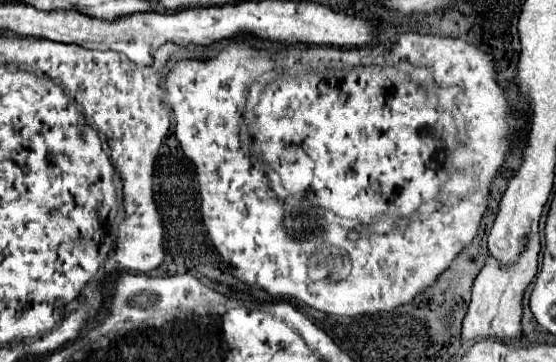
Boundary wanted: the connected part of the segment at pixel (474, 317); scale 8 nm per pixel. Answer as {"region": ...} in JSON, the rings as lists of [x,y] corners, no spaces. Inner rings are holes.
{"region":[[[533,235],[521,253],[521,257],[515,263],[501,265],[493,255],[487,257],[483,269],[475,277],[473,283],[473,297],[467,309],[467,315],[463,319],[463,339],[477,339],[477,337],[489,337],[497,335],[501,339],[511,339],[521,335],[521,299],[523,291],[531,283],[531,279],[537,273],[537,259],[539,259],[539,237]]]}

